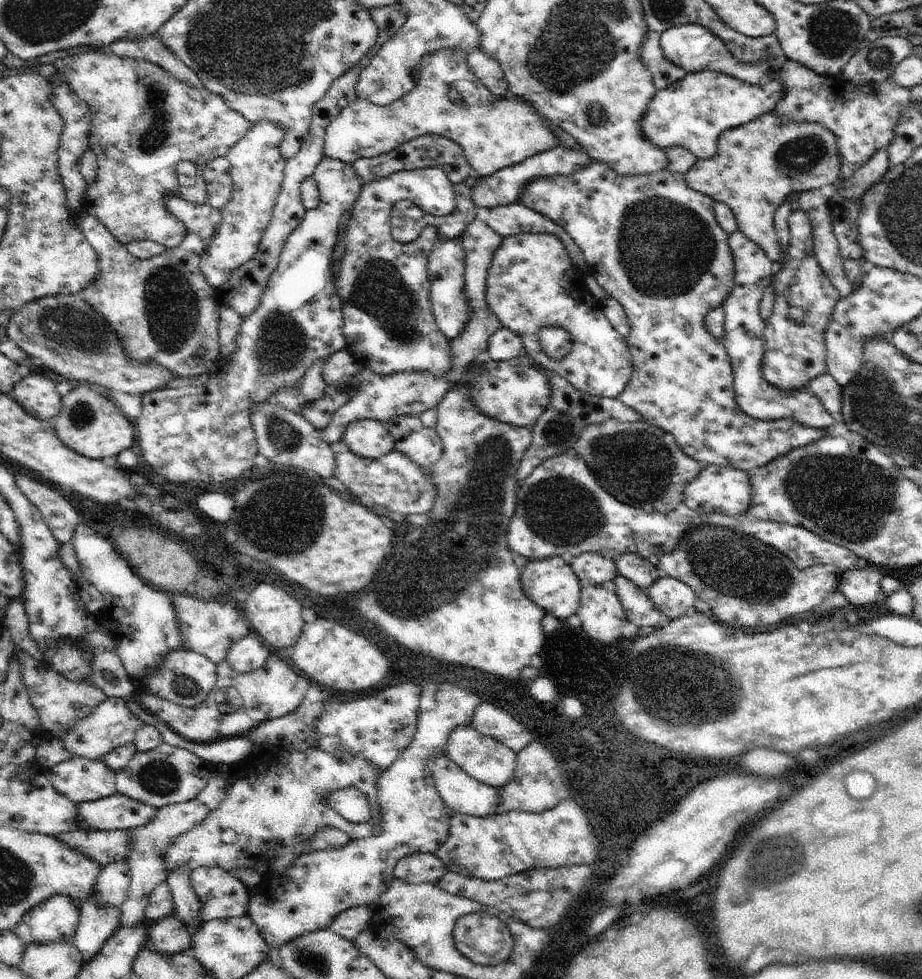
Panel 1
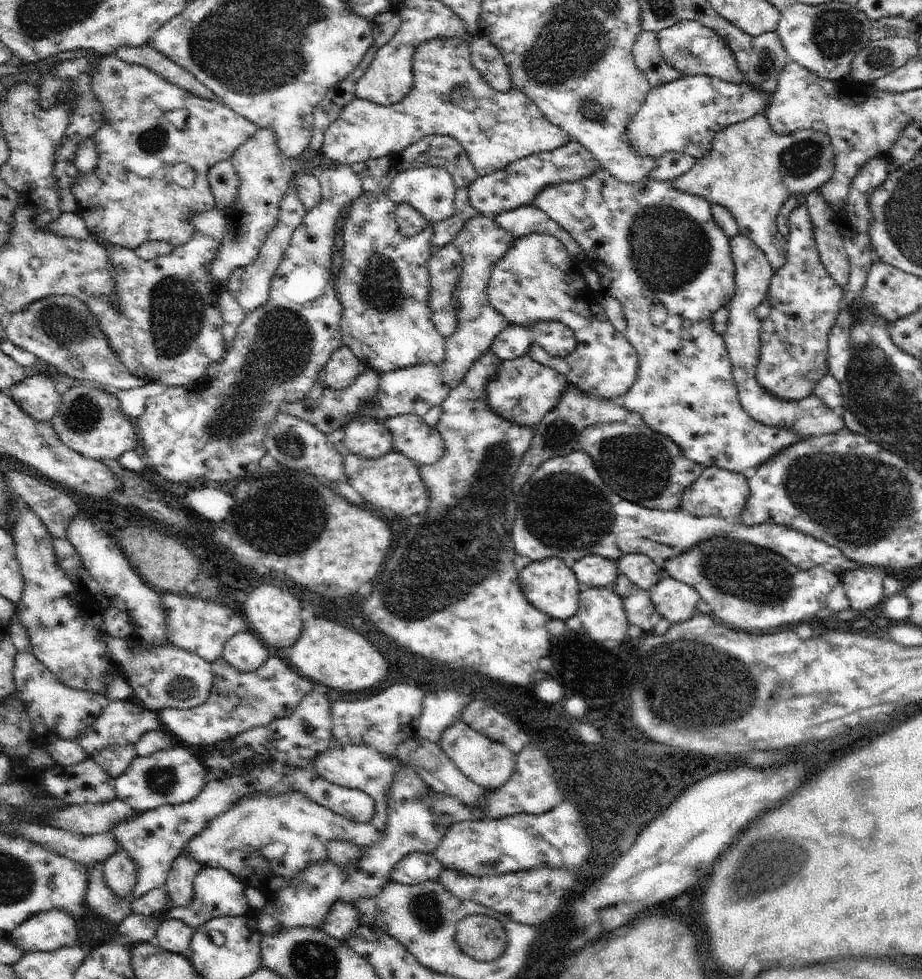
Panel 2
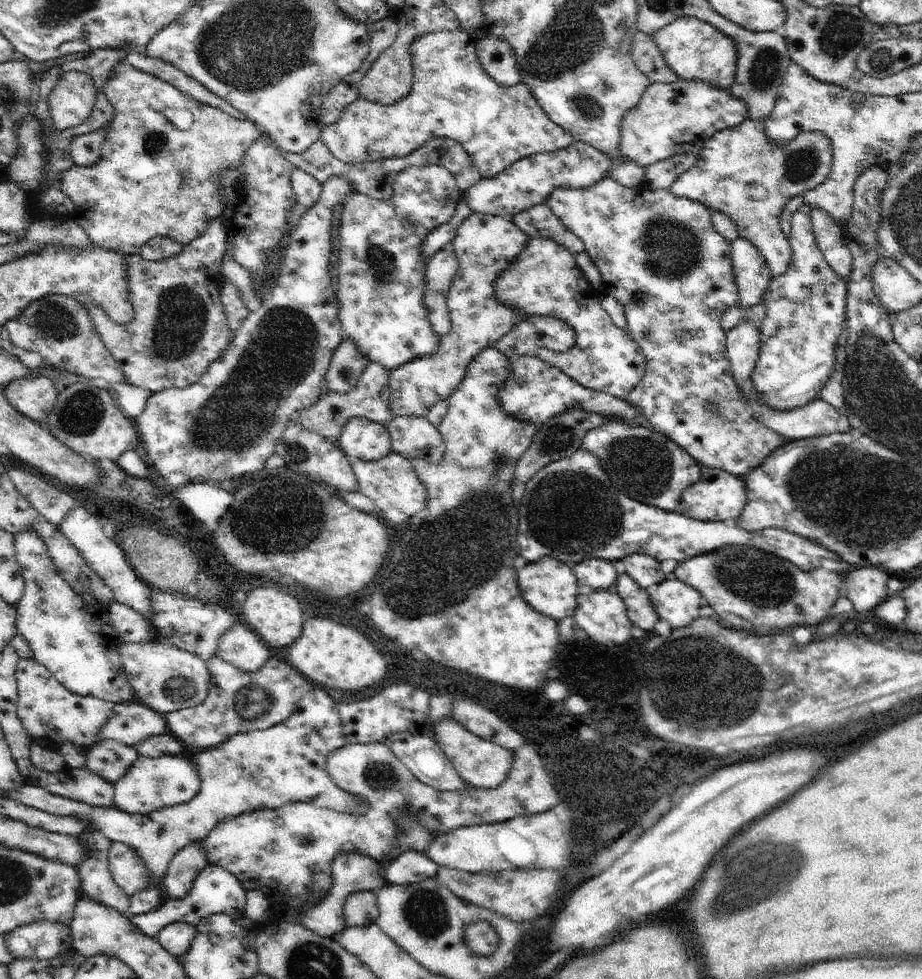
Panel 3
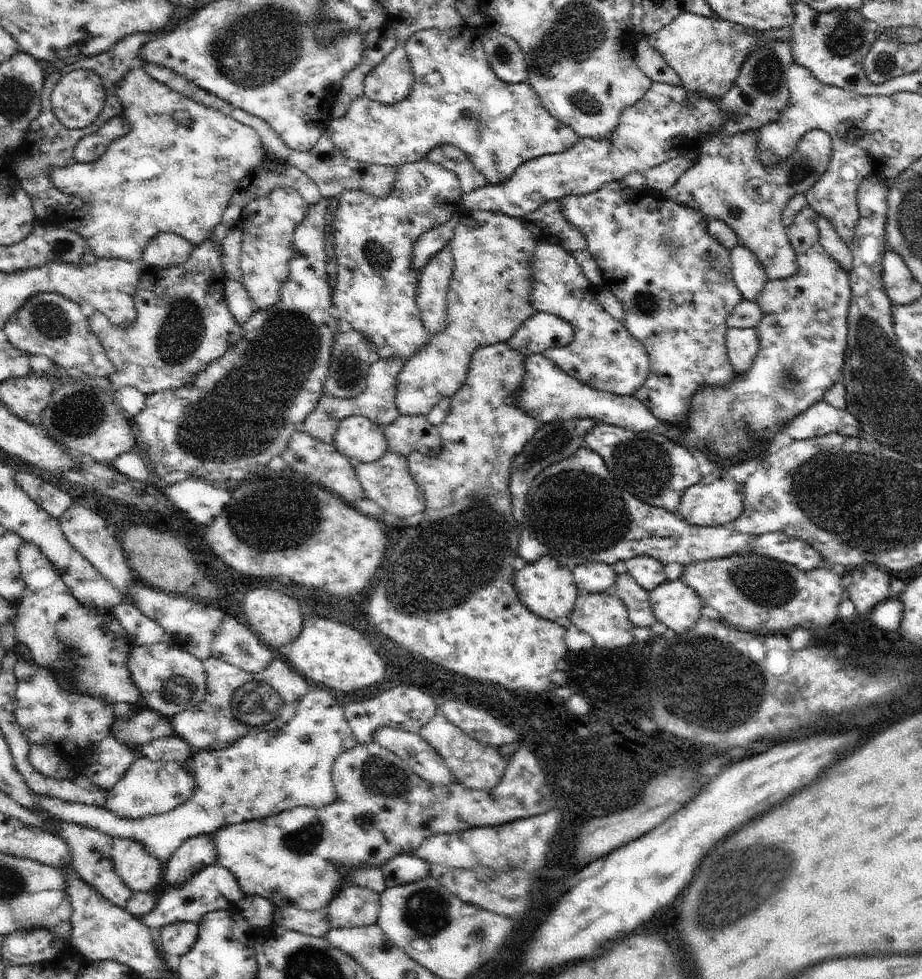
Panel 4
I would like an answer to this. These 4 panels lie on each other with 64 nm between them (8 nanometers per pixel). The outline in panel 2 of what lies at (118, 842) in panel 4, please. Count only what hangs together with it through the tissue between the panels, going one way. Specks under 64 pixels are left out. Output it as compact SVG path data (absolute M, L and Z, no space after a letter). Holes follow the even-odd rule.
M127 848L117 850L105 862L105 878L117 896L133 898L139 884L139 866Z

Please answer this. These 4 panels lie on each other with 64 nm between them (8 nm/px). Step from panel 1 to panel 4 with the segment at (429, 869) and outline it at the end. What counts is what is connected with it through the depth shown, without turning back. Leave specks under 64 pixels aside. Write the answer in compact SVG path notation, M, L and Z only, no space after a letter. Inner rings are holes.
M397 854L379 870L385 878L385 888L395 888L423 880L429 874L429 862L417 858L415 854Z

